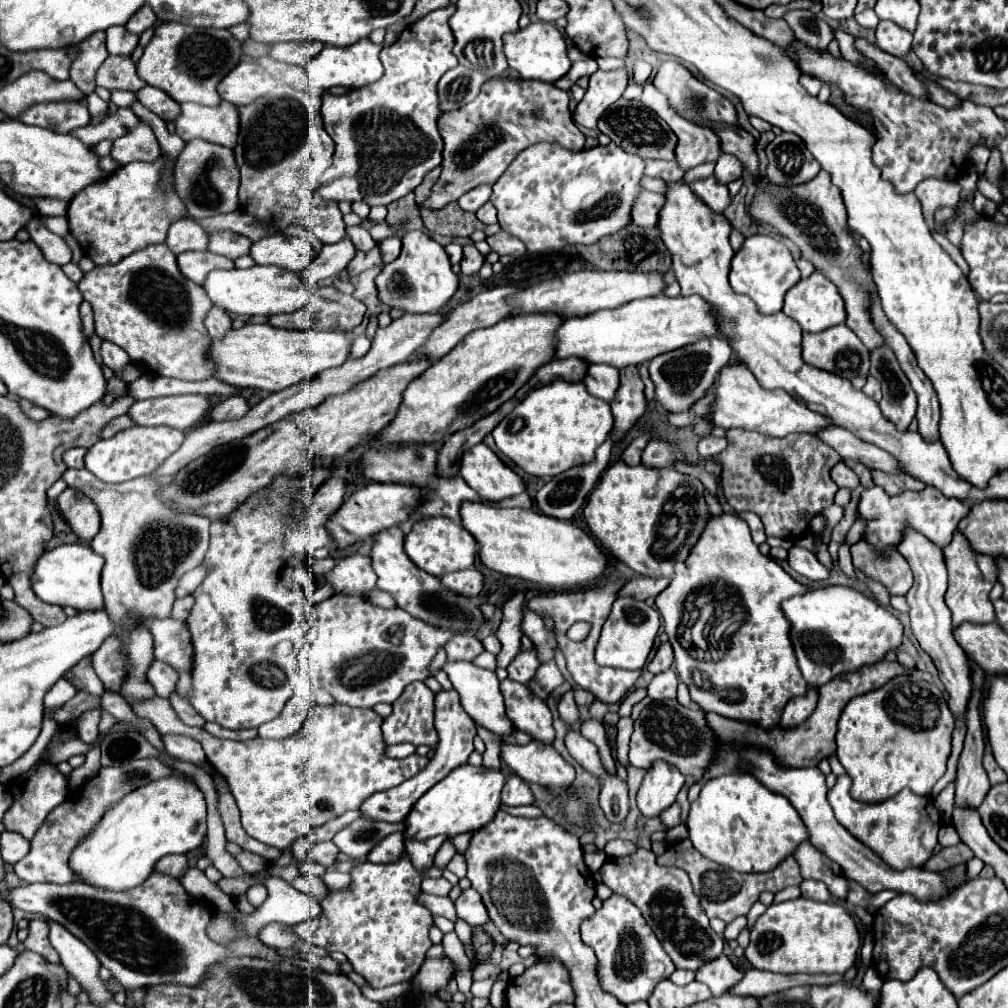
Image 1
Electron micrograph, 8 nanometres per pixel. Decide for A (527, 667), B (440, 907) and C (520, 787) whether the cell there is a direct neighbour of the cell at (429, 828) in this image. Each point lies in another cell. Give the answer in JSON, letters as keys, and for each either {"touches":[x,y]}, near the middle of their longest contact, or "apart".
{"A":"apart","B":"apart","C":{"touches":[502,787]}}

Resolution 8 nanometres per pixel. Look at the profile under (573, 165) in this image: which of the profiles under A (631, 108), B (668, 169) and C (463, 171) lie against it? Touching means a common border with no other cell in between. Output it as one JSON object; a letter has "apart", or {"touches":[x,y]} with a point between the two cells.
{"A":{"touches":[626,150]},"B":{"touches":[644,167]},"C":{"touches":[535,144]}}

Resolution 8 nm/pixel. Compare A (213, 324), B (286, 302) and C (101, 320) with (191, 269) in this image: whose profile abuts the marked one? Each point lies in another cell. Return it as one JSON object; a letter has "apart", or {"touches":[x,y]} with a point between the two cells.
{"A":"apart","B":{"touches":[216,269]},"C":{"touches":[189,278]}}

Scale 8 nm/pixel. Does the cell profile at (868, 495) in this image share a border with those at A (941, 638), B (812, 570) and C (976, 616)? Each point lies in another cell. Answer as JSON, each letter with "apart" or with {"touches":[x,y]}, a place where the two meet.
{"A":{"touches":[919,533]},"B":"apart","C":{"touches":[951,539]}}

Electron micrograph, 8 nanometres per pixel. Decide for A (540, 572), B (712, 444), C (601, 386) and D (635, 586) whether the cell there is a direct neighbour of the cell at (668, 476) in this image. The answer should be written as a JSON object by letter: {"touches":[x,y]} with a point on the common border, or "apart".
{"A":{"touches":[599,545]},"B":"apart","C":"apart","D":{"touches":[652,578]}}

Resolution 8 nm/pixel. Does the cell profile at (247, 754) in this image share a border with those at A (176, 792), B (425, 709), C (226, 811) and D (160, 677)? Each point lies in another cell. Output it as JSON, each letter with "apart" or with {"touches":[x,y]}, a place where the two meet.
{"A":"apart","B":{"touches":[382,733]},"C":{"touches":[244,829]},"D":{"touches":[162,696]}}

